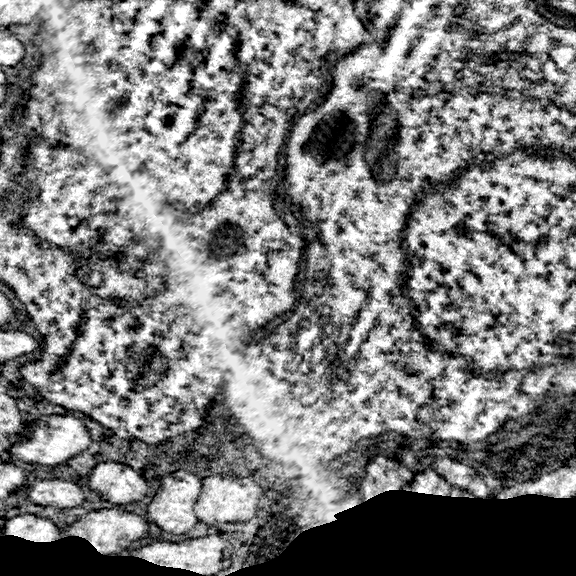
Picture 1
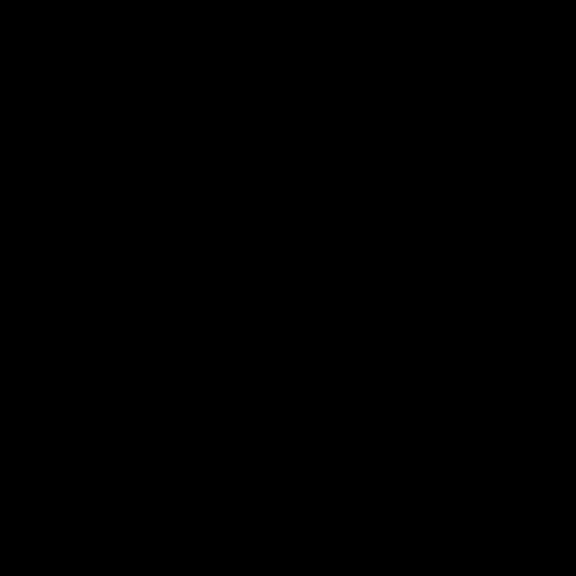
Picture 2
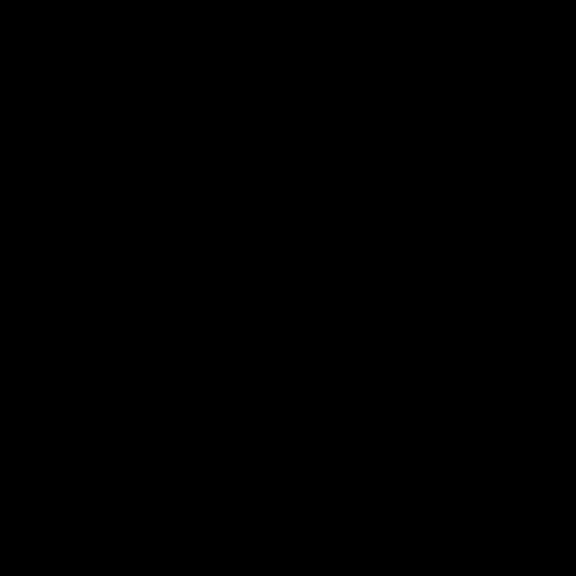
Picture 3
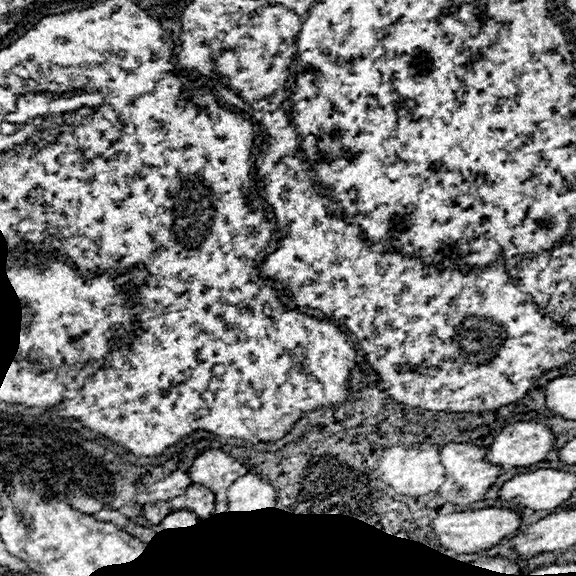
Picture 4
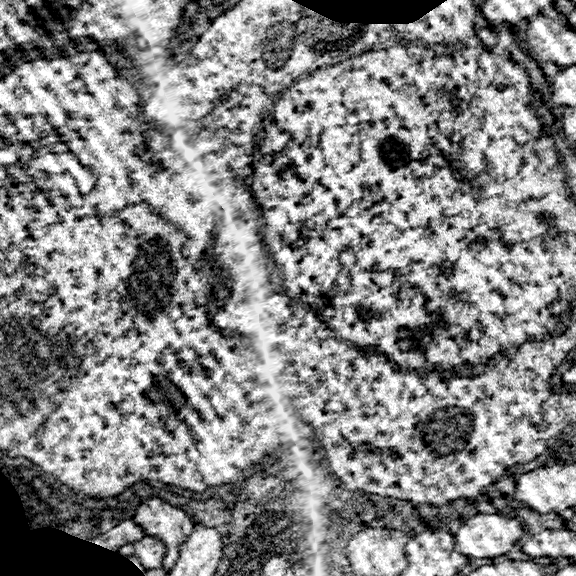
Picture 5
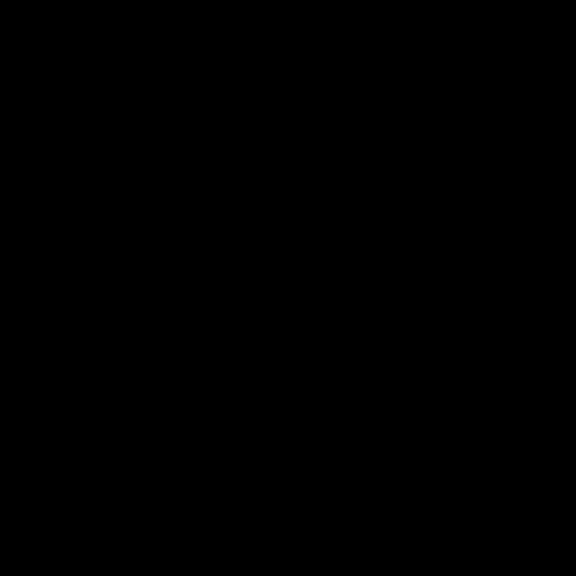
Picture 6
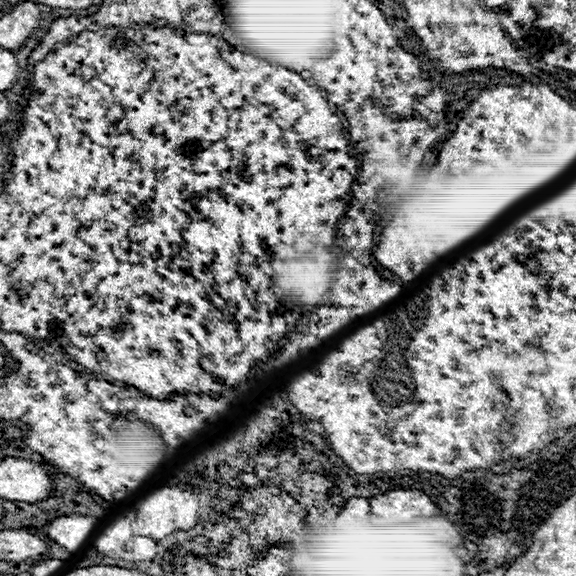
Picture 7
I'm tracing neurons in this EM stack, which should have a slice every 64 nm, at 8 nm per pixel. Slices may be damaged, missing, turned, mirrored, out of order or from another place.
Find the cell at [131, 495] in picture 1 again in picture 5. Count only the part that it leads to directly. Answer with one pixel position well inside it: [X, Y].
[485, 537]

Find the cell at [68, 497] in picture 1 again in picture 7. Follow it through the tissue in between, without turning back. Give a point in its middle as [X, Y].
[9, 546]

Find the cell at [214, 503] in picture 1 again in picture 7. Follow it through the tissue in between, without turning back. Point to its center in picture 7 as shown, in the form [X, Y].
[158, 512]

